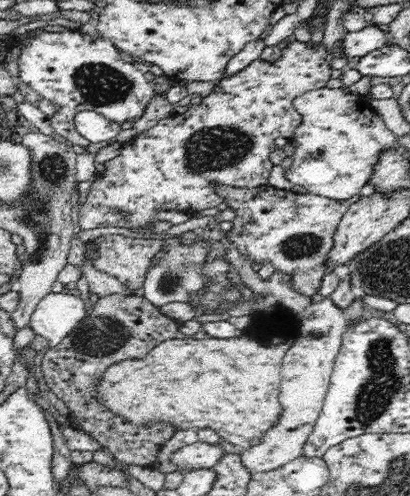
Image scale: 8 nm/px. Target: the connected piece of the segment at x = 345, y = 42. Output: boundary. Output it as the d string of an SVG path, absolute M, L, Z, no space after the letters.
M371 25L362 30L348 31L341 40L341 48L346 58L362 58L365 54L384 47L388 40L386 31Z

